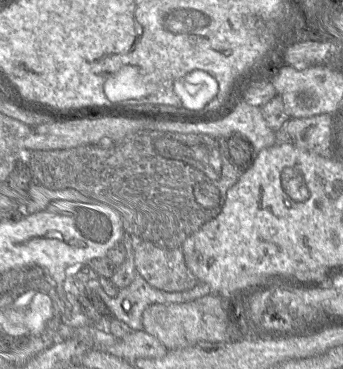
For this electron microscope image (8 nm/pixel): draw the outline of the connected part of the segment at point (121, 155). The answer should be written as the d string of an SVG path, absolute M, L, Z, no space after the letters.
M144 130L130 135L120 142L87 144L70 149L34 151L27 155L27 163L33 181L51 189L75 189L94 200L112 207L120 216L123 229L132 237L136 272L152 287L166 292L180 292L193 288L197 278L186 265L181 248L183 242L198 231L205 223L215 218L223 208L228 190L238 180L241 167L234 161L234 155L226 153L230 140L227 137L211 134L177 133L158 130Z

